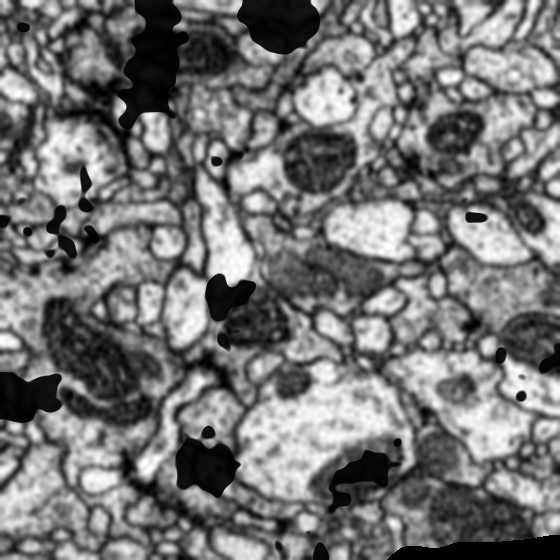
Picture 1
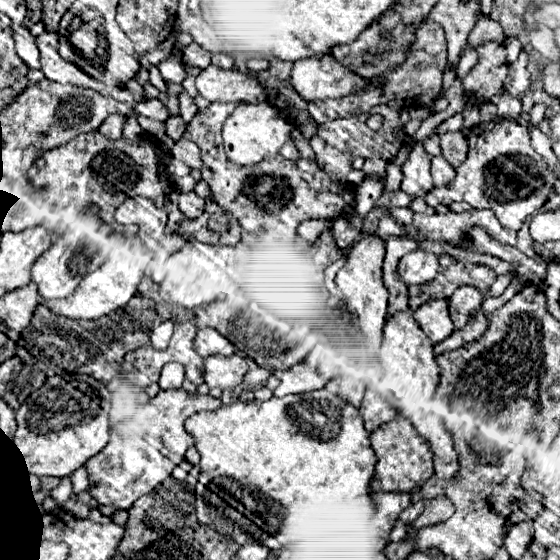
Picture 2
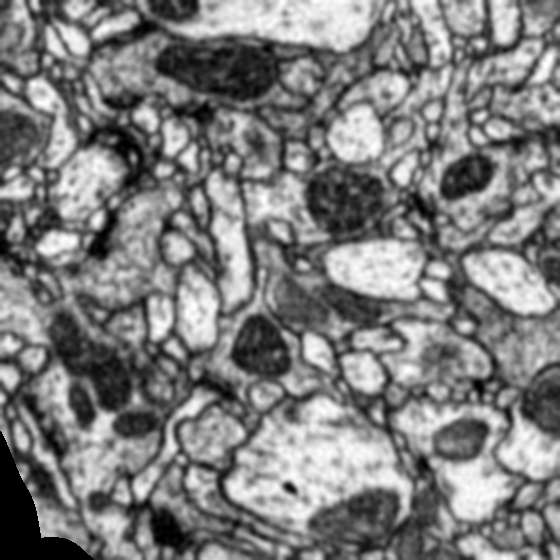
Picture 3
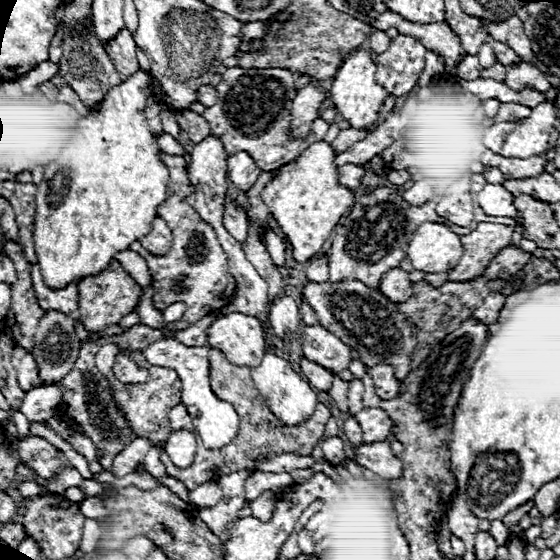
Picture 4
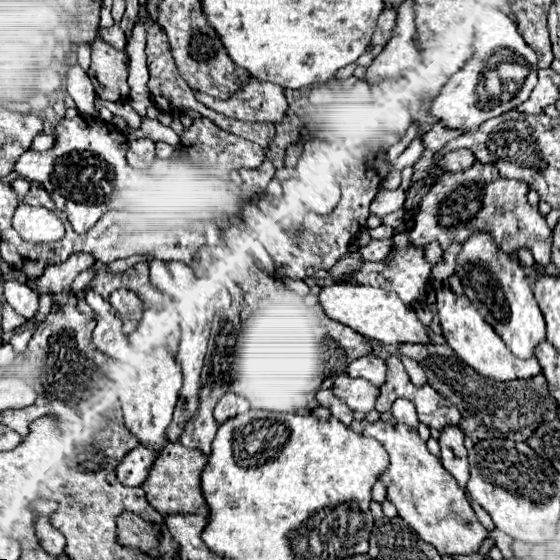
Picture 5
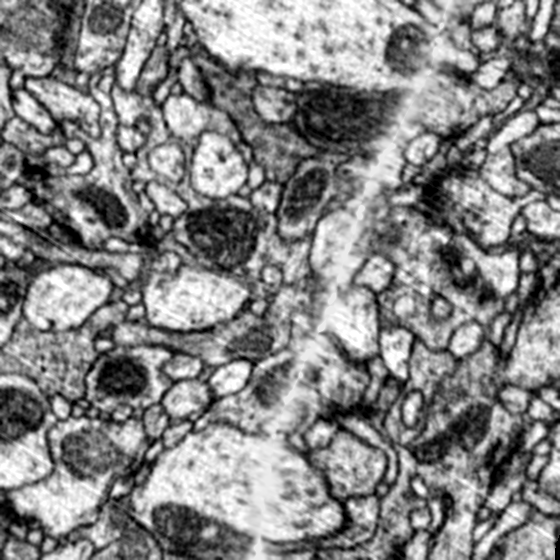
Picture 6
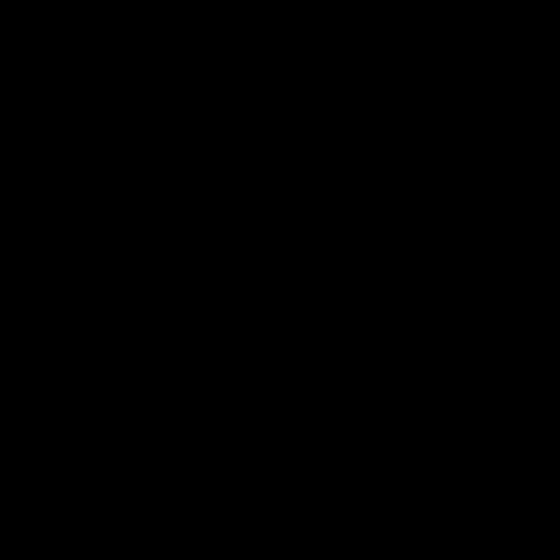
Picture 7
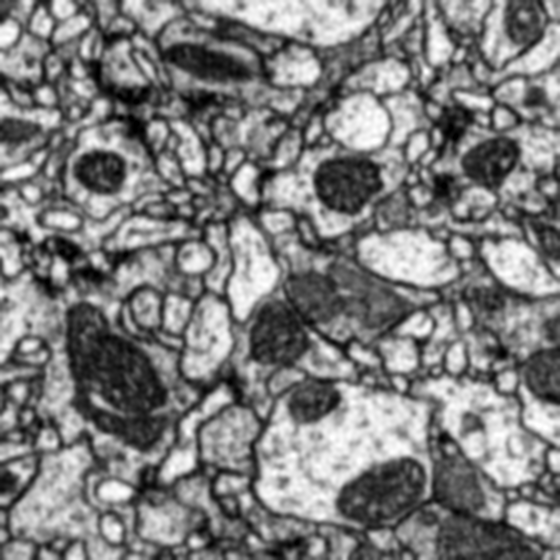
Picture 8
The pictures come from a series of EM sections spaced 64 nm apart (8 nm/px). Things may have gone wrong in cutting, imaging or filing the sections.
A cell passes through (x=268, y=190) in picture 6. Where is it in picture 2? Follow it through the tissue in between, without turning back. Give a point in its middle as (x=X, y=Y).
(x=337, y=165)

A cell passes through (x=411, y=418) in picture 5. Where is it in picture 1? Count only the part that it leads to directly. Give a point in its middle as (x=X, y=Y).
(x=429, y=341)

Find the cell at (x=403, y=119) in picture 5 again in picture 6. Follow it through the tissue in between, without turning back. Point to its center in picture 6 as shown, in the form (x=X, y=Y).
(x=147, y=24)

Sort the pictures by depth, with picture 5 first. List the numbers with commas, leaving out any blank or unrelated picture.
5, 2, 8, 1, 3, 6, 4

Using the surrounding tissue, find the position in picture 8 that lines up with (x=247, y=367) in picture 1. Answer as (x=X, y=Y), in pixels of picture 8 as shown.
(x=266, y=385)

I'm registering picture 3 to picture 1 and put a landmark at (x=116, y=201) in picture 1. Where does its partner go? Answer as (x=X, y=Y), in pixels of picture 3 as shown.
(x=128, y=211)

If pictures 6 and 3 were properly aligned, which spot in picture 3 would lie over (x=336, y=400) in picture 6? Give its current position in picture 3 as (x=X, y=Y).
(x=221, y=376)

